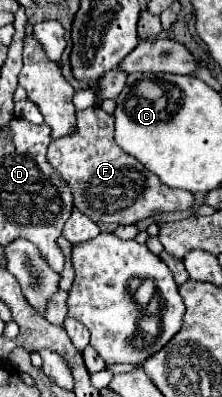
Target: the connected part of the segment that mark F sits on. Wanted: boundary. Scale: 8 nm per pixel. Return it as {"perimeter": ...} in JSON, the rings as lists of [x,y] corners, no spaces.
{"perimeter":[[[98,105],[76,111],[76,129],[48,145],[48,163],[66,179],[74,195],[74,207],[96,223],[134,225],[154,213],[186,211],[194,205],[194,195],[164,187],[140,161],[126,155],[114,143],[114,117]]]}

